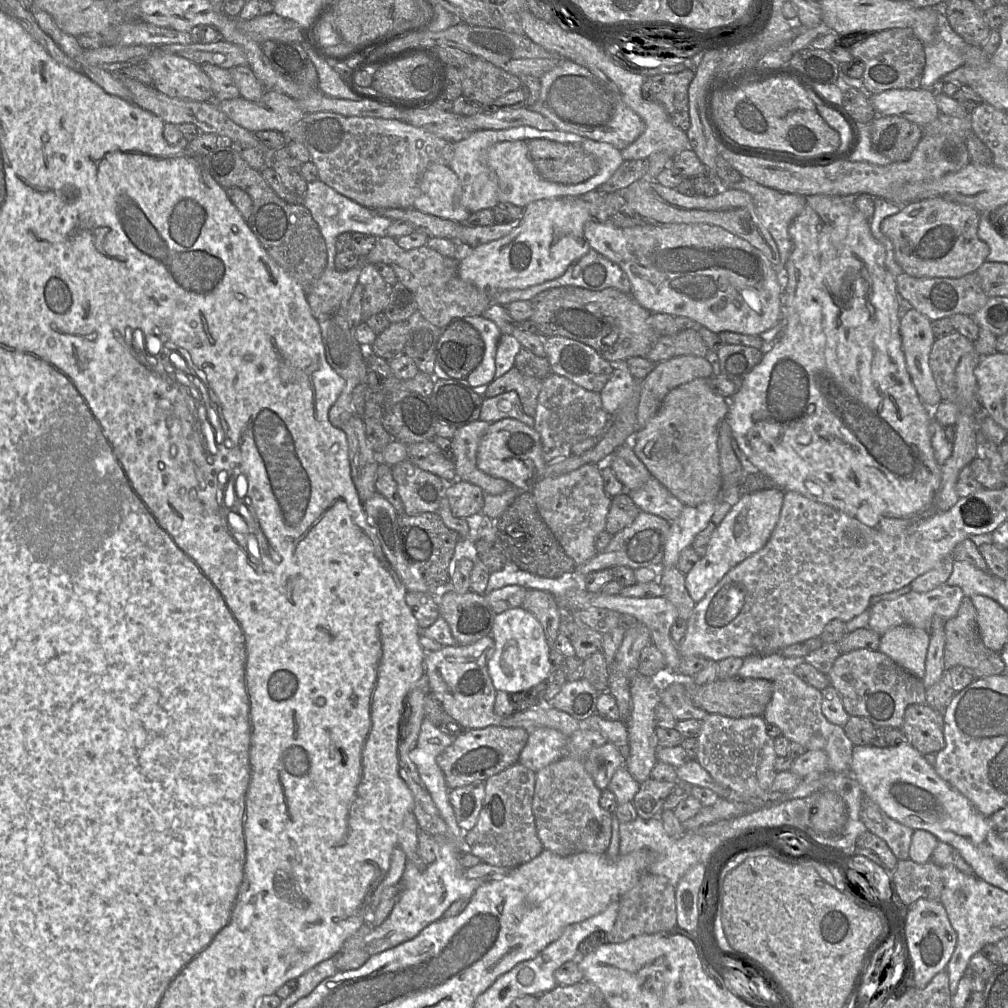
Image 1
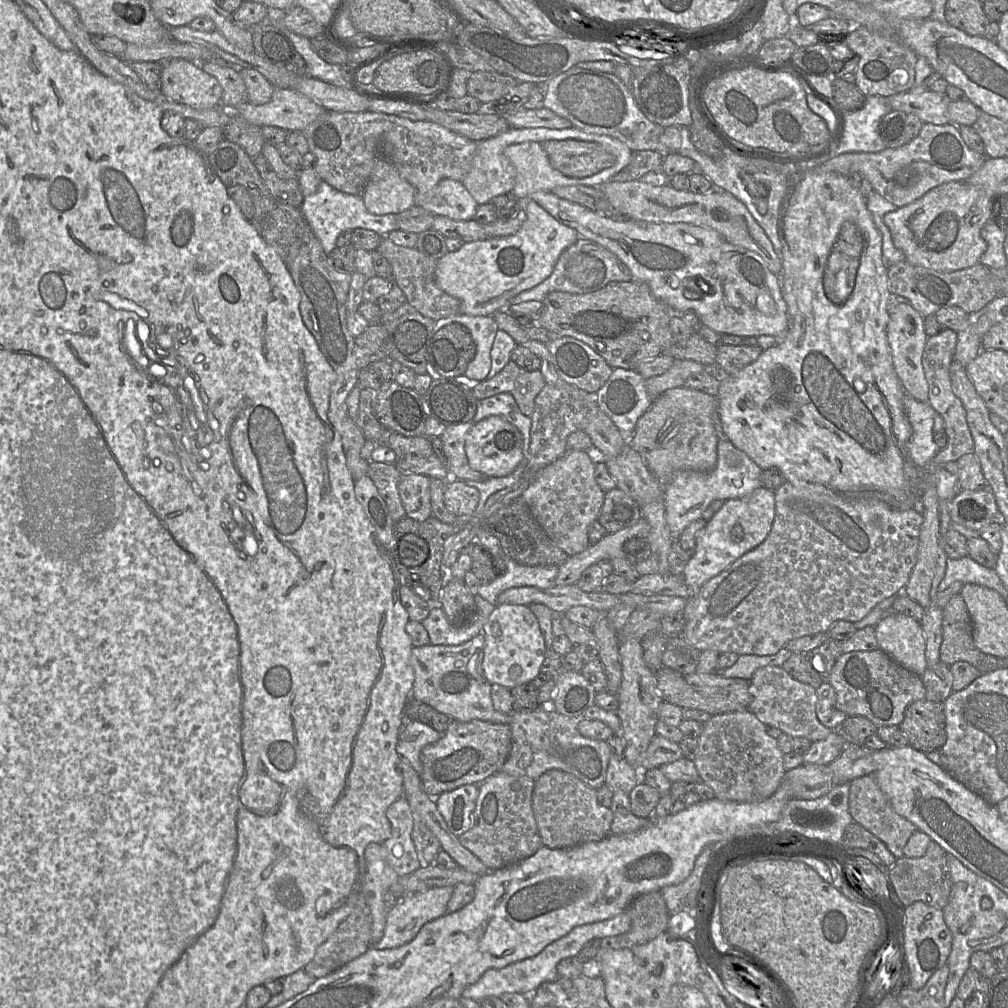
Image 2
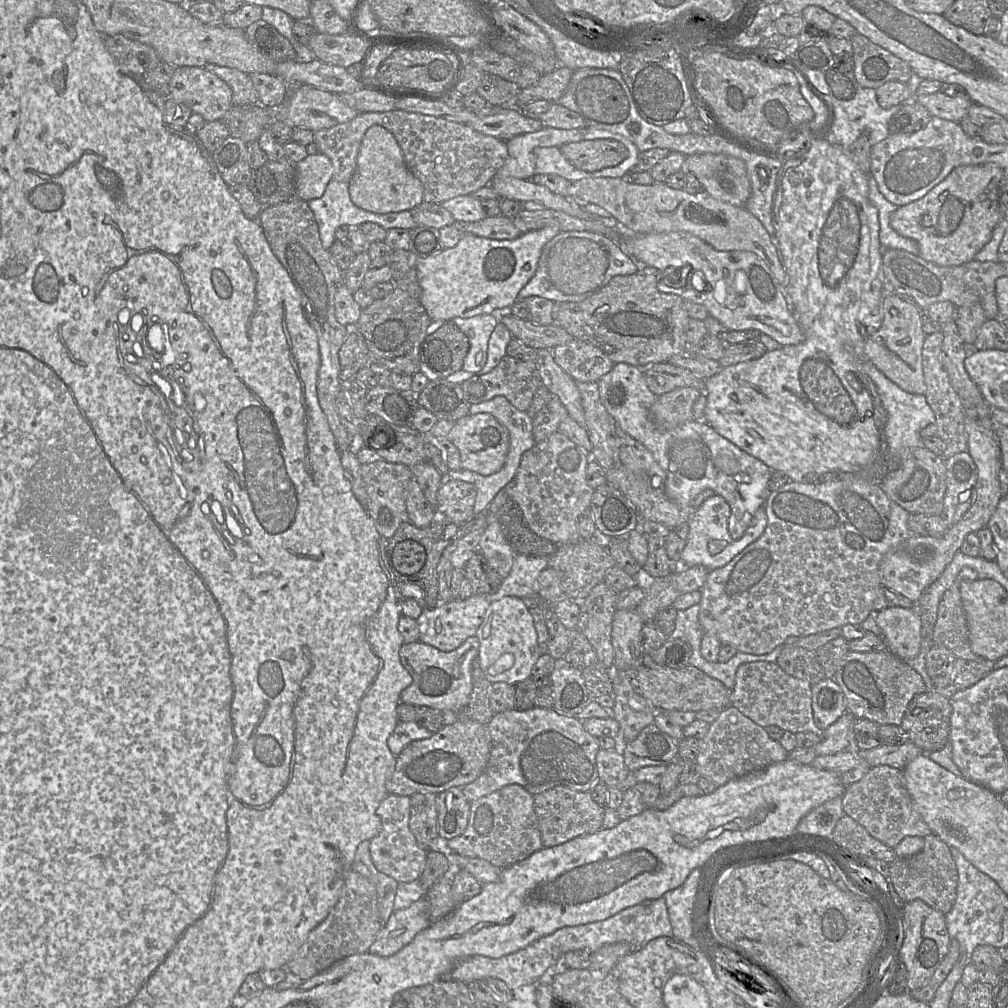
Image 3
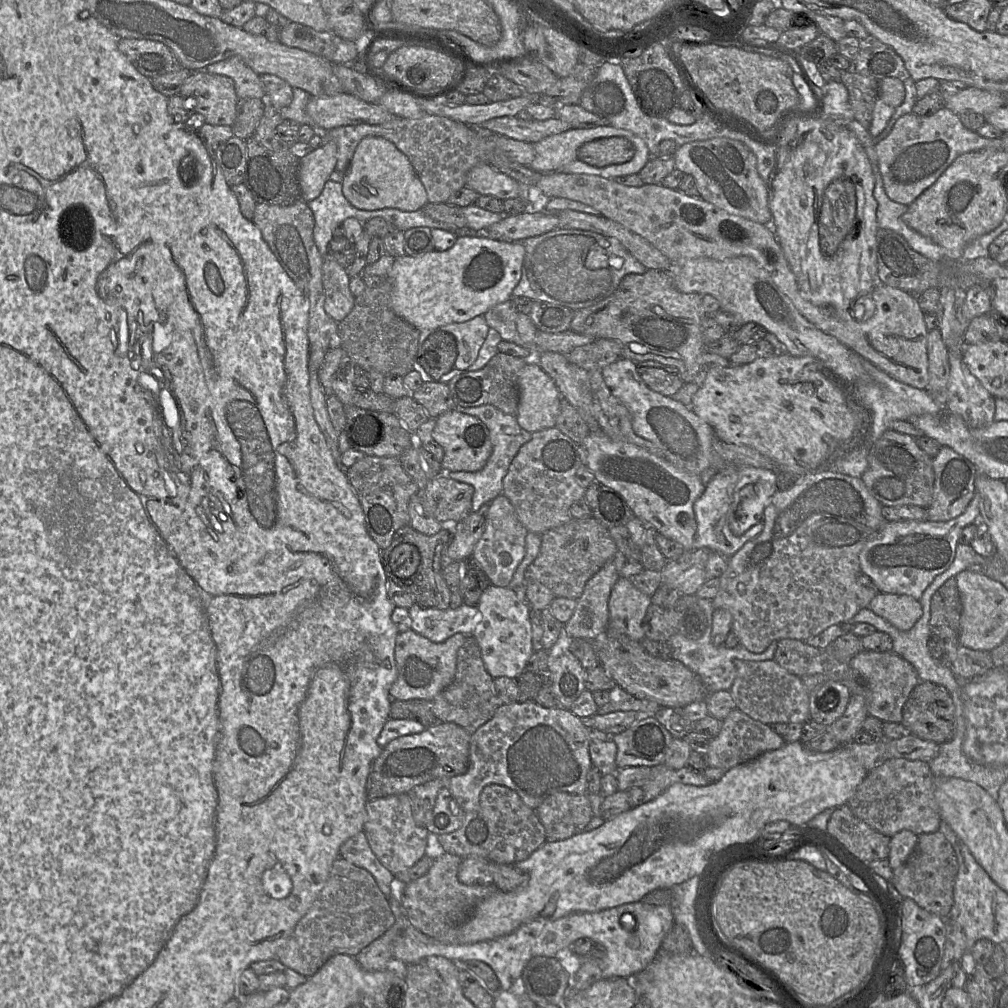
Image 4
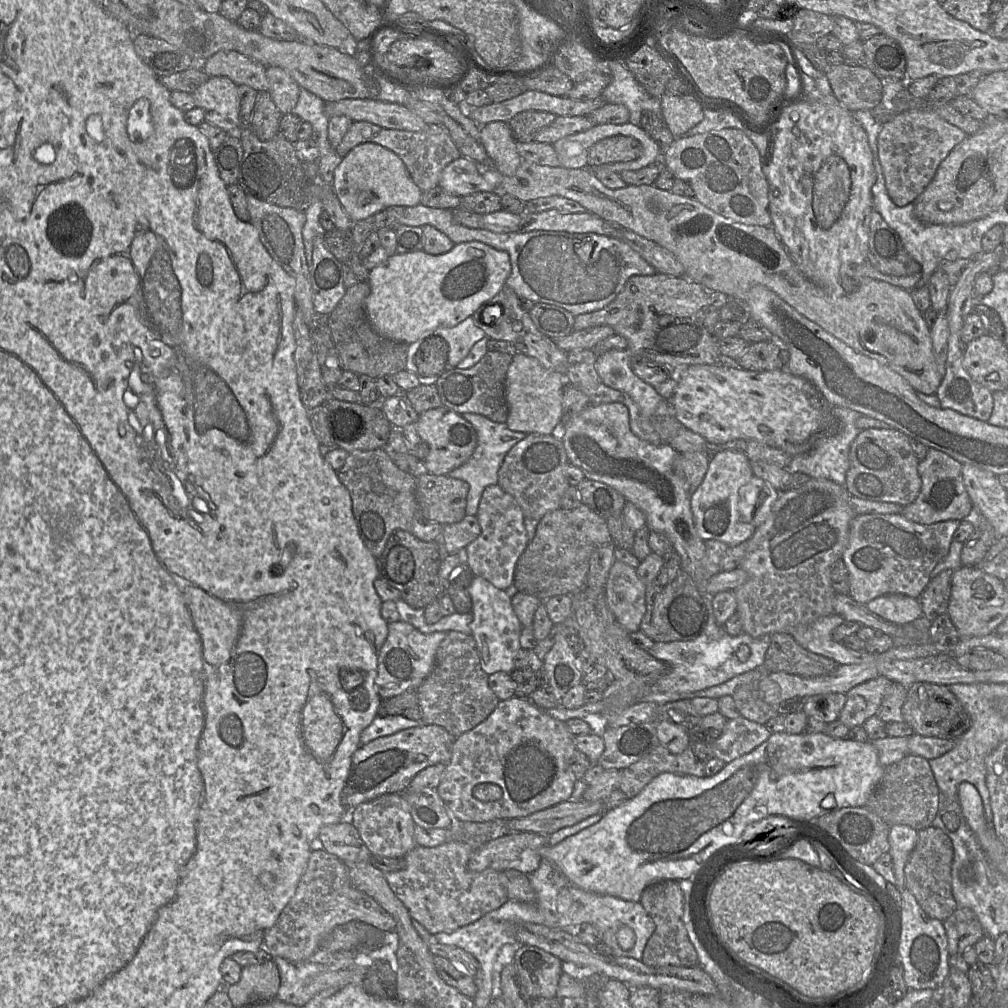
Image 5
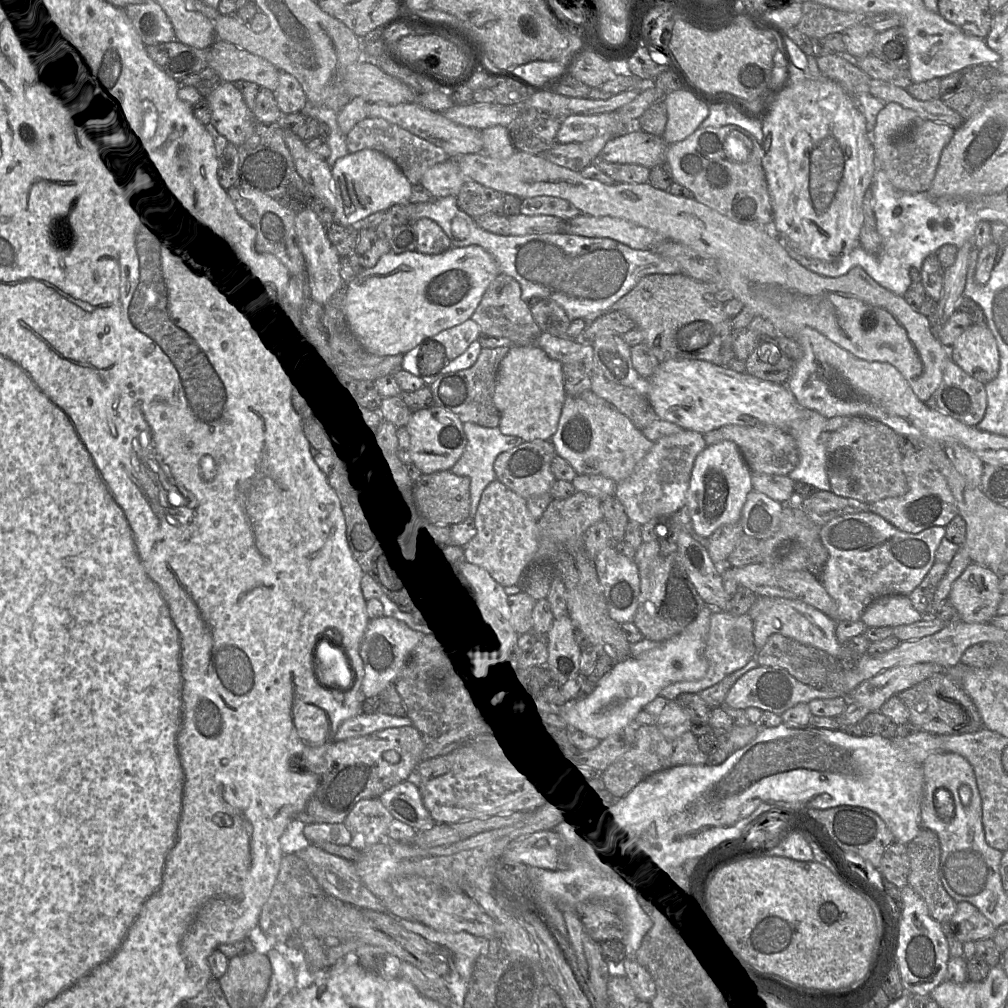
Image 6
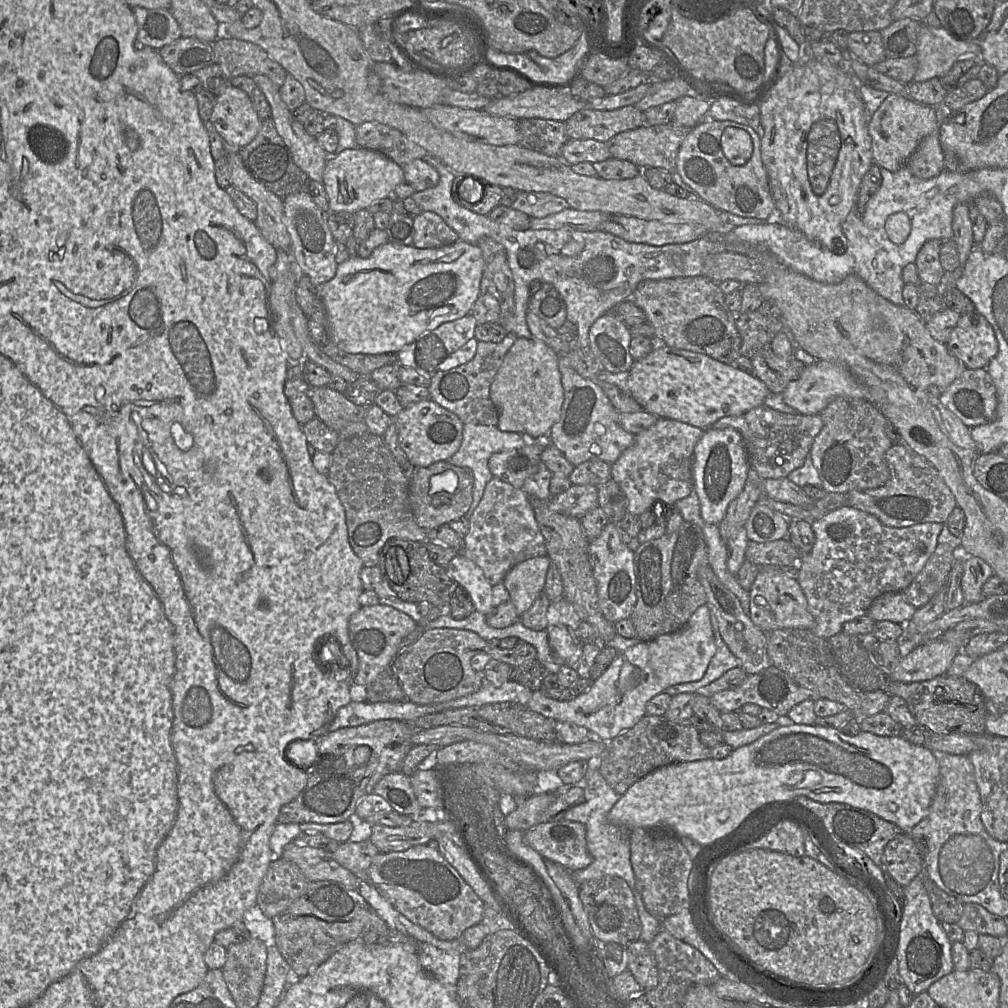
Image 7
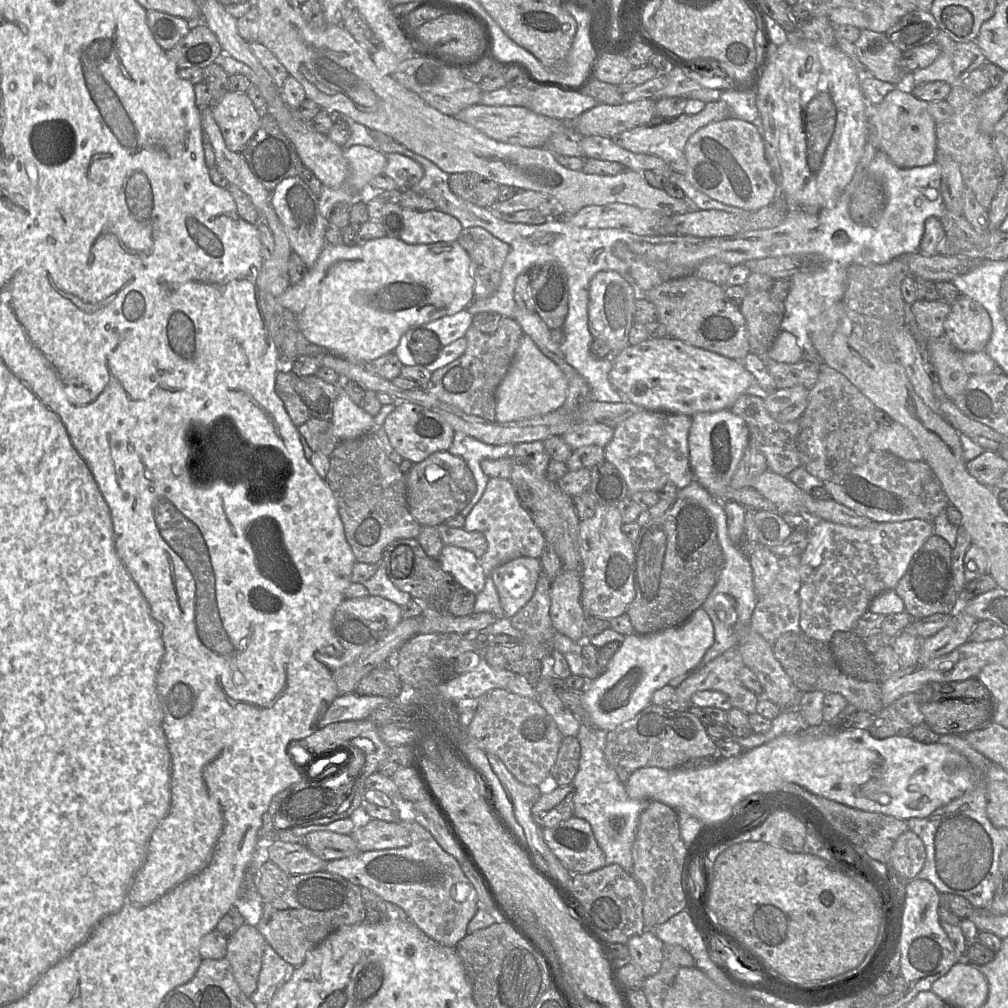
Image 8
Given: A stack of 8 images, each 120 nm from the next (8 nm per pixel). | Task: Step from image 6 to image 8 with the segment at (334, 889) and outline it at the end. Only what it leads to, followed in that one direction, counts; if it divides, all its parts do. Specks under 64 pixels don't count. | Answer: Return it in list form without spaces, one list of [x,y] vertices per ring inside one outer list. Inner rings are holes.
[[[276,840],[268,849],[268,859],[288,875],[323,871],[327,861],[314,855],[305,845]]]

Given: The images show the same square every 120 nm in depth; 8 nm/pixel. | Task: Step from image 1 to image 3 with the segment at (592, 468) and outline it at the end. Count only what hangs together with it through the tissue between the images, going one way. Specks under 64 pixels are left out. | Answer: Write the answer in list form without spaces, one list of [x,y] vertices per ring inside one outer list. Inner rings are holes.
[[[559,431],[523,454],[514,479],[503,489],[521,508],[528,527],[535,534],[555,545],[573,544],[582,539],[577,520],[583,511],[590,508],[595,490],[586,482],[590,460],[591,456],[583,447]]]

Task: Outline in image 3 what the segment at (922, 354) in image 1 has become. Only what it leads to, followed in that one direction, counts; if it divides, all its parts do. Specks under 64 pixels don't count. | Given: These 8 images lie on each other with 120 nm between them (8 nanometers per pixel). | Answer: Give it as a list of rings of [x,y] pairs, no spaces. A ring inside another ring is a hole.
[[[886,294],[882,300],[883,322],[866,341],[864,354],[887,378],[903,390],[925,395],[922,349],[927,335],[922,329],[922,310],[899,295]]]

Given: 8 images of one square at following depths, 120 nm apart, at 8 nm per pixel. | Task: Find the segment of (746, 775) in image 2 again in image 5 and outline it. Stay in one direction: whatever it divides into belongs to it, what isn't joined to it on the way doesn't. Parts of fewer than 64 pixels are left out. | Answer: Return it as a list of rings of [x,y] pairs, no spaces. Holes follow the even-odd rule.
[[[742,716],[729,719],[721,735],[711,740],[714,757],[726,764],[747,754],[771,736],[765,725],[750,721]]]

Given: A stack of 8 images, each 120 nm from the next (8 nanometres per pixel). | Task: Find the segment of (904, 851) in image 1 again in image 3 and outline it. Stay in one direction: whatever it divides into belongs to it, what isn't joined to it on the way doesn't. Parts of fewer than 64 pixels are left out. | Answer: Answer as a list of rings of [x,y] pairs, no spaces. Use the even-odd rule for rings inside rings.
[[[887,765],[870,768],[859,781],[846,786],[842,806],[846,815],[863,826],[872,837],[892,849],[906,836],[924,838],[932,833],[917,812],[905,787],[903,769]]]

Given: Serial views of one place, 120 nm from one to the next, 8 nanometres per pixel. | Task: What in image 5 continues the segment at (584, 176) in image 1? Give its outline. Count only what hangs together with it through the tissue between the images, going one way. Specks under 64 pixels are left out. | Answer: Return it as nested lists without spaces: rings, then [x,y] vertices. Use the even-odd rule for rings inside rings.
[[[624,135],[607,137],[590,147],[588,166],[597,167],[599,165],[632,161],[639,158],[642,152],[642,144],[634,137]]]

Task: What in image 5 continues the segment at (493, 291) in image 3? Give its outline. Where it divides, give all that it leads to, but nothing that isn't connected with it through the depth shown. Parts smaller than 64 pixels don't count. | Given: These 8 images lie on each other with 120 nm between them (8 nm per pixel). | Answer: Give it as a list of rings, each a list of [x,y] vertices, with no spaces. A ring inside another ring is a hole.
[[[480,241],[455,244],[445,254],[432,255],[420,250],[390,255],[386,262],[369,272],[370,294],[365,300],[366,316],[375,331],[383,337],[411,344],[426,332],[438,328],[454,327],[485,302],[492,299],[506,284],[511,273],[509,254]]]

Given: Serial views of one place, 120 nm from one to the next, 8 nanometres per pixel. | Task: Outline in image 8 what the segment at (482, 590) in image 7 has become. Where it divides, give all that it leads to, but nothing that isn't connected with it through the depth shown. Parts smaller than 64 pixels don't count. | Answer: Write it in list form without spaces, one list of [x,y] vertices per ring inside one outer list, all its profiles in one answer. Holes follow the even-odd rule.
[[[444,545],[438,562],[443,571],[452,575],[459,586],[465,587],[475,595],[483,590],[486,576],[480,559],[471,551]]]

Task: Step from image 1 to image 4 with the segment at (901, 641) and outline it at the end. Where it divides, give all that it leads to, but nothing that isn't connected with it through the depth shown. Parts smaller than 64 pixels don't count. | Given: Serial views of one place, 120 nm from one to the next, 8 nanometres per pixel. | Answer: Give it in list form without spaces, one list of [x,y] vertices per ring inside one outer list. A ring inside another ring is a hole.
[[[878,593],[868,609],[900,631],[910,630],[922,616],[920,602],[908,595]]]

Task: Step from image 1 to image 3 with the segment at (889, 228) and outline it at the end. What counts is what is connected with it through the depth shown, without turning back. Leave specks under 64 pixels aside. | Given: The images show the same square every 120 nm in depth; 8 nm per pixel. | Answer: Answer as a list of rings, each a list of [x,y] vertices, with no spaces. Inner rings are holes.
[[[995,164],[967,165],[955,168],[943,181],[933,187],[923,198],[899,207],[891,214],[891,227],[901,236],[915,240],[919,245],[918,256],[922,259],[943,267],[960,266],[972,260],[975,255],[991,240],[995,227],[1001,222],[999,215],[1000,181],[1004,176],[1003,170]]]

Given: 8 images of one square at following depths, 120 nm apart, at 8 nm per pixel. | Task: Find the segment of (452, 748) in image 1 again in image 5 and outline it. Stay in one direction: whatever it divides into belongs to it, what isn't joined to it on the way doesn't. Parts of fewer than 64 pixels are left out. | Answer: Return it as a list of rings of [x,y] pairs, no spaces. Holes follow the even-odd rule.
[[[426,724],[407,728],[388,736],[382,736],[361,745],[352,755],[350,771],[341,793],[344,806],[350,810],[363,802],[368,802],[384,794],[407,791],[412,779],[424,768],[435,765],[447,765],[451,759],[452,747],[455,737],[445,728]]]

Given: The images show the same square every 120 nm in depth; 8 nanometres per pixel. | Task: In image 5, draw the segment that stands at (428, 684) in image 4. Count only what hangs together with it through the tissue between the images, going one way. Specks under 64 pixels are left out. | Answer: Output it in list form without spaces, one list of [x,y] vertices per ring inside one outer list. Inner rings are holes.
[[[403,620],[388,623],[388,635],[378,656],[375,679],[380,697],[388,699],[406,690],[416,690],[433,670],[437,649],[445,637],[445,631],[422,633]]]

